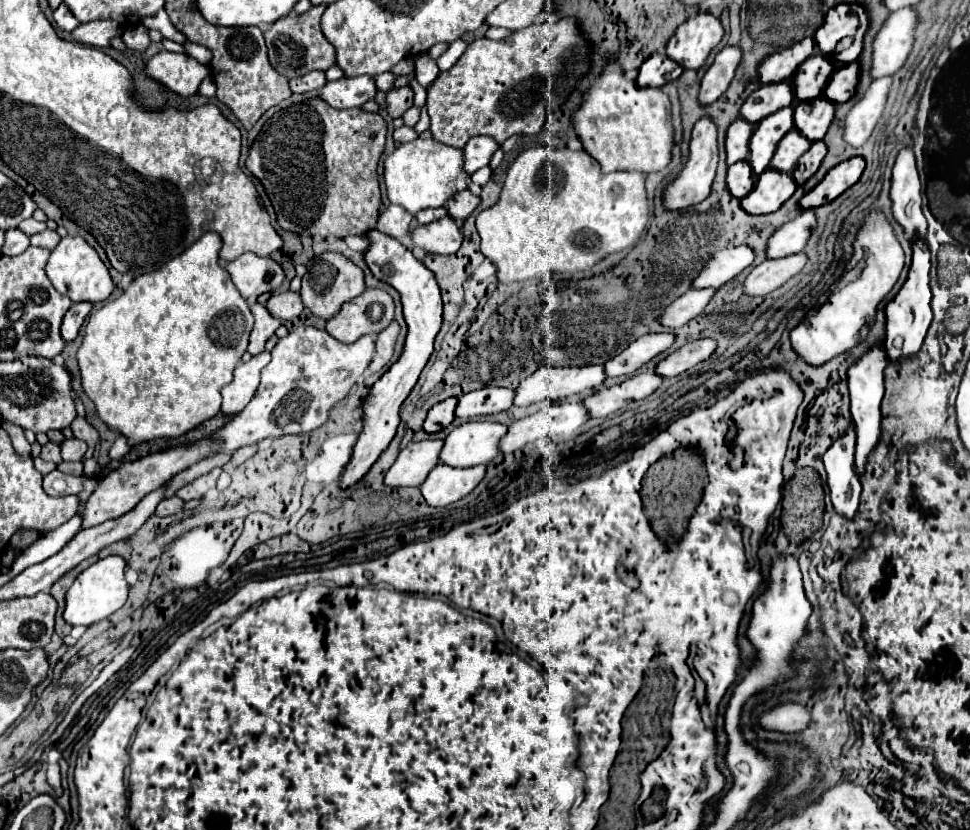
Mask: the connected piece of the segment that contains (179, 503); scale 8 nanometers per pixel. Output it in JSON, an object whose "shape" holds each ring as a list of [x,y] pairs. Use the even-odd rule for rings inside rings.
{"shape":[[[169,497],[169,499],[163,499],[159,505],[157,505],[157,511],[155,511],[155,515],[157,517],[167,517],[167,515],[175,515],[175,513],[179,513],[183,509],[183,499],[179,499],[179,497]]]}

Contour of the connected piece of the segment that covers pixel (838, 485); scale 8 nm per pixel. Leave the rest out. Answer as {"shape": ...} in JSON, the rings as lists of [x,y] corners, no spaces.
{"shape":[[[851,423],[849,429],[843,435],[839,435],[823,455],[833,507],[847,519],[855,515],[861,495],[861,481],[859,475],[853,471],[853,455],[855,455],[855,431]]]}

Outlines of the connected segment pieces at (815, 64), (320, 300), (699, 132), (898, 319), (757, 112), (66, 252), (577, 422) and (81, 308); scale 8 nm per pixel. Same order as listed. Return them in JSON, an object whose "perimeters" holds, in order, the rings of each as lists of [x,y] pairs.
{"perimeters":[[[[825,55],[809,57],[809,61],[805,59],[805,63],[801,63],[801,67],[797,69],[797,75],[791,79],[793,87],[797,87],[797,103],[817,99],[823,93],[825,83],[833,75],[833,71],[835,63]]],[[[327,251],[327,253],[315,255],[315,257],[311,259],[311,263],[307,265],[307,273],[305,273],[303,279],[301,279],[301,291],[299,291],[299,293],[301,293],[303,305],[305,305],[313,315],[317,315],[317,317],[321,317],[321,319],[331,319],[345,301],[355,299],[355,297],[361,295],[363,291],[365,291],[363,271],[361,271],[351,259],[347,259],[345,255]]],[[[705,117],[705,119],[697,121],[695,127],[693,127],[691,141],[689,141],[687,163],[683,165],[681,173],[663,191],[663,207],[667,211],[681,211],[681,209],[687,209],[687,207],[697,205],[703,199],[707,199],[709,193],[711,193],[711,183],[713,183],[713,177],[715,177],[717,159],[719,159],[717,157],[717,127],[713,125],[713,121],[709,117]]],[[[913,239],[913,263],[909,267],[909,275],[907,281],[903,283],[901,291],[887,303],[885,307],[885,349],[889,355],[889,361],[897,361],[899,357],[909,357],[915,355],[921,345],[923,339],[927,335],[927,329],[931,325],[931,287],[929,287],[929,269],[931,269],[931,253],[929,253],[929,245],[925,239]]],[[[787,81],[781,83],[771,83],[755,89],[747,101],[741,105],[739,117],[745,119],[747,123],[759,123],[767,115],[793,105],[793,87]]],[[[71,235],[63,237],[59,245],[51,251],[51,257],[45,269],[47,269],[47,277],[53,283],[53,287],[59,293],[67,295],[71,301],[99,303],[99,301],[105,301],[115,289],[107,267],[99,259],[97,251],[83,237],[71,237]]],[[[579,403],[551,405],[533,415],[527,415],[509,425],[509,431],[501,437],[501,453],[513,453],[535,439],[553,433],[553,441],[569,441],[581,433],[581,425],[587,421],[587,411]]],[[[73,303],[69,307],[69,311],[65,313],[63,317],[63,323],[61,323],[61,337],[63,341],[73,341],[87,317],[87,313],[91,311],[91,305],[89,303]]]]}

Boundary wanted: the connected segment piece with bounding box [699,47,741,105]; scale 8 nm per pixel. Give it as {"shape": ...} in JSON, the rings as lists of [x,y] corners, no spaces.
{"shape":[[[723,47],[713,65],[707,69],[705,77],[701,79],[701,89],[699,89],[699,105],[711,105],[717,101],[729,87],[735,69],[741,61],[741,49],[739,47]]]}

